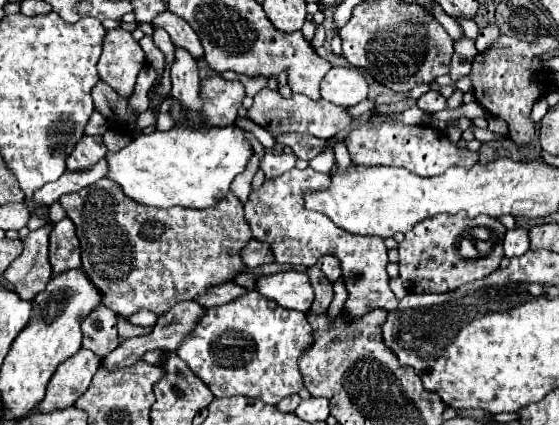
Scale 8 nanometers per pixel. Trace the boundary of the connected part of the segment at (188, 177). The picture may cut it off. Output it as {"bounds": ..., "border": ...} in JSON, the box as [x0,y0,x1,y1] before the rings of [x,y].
{"bounds":[105,48,253,208],"border":[[[177,48],[175,62],[171,66],[171,80],[171,96],[177,102],[185,102],[191,118],[187,122],[177,122],[167,132],[157,130],[153,134],[137,134],[123,150],[107,152],[105,160],[109,170],[105,178],[117,182],[127,198],[145,206],[207,208],[229,192],[233,178],[247,168],[253,148],[243,130],[235,124],[223,128],[205,126],[201,116],[199,70],[195,58],[191,58],[187,50]]]}

